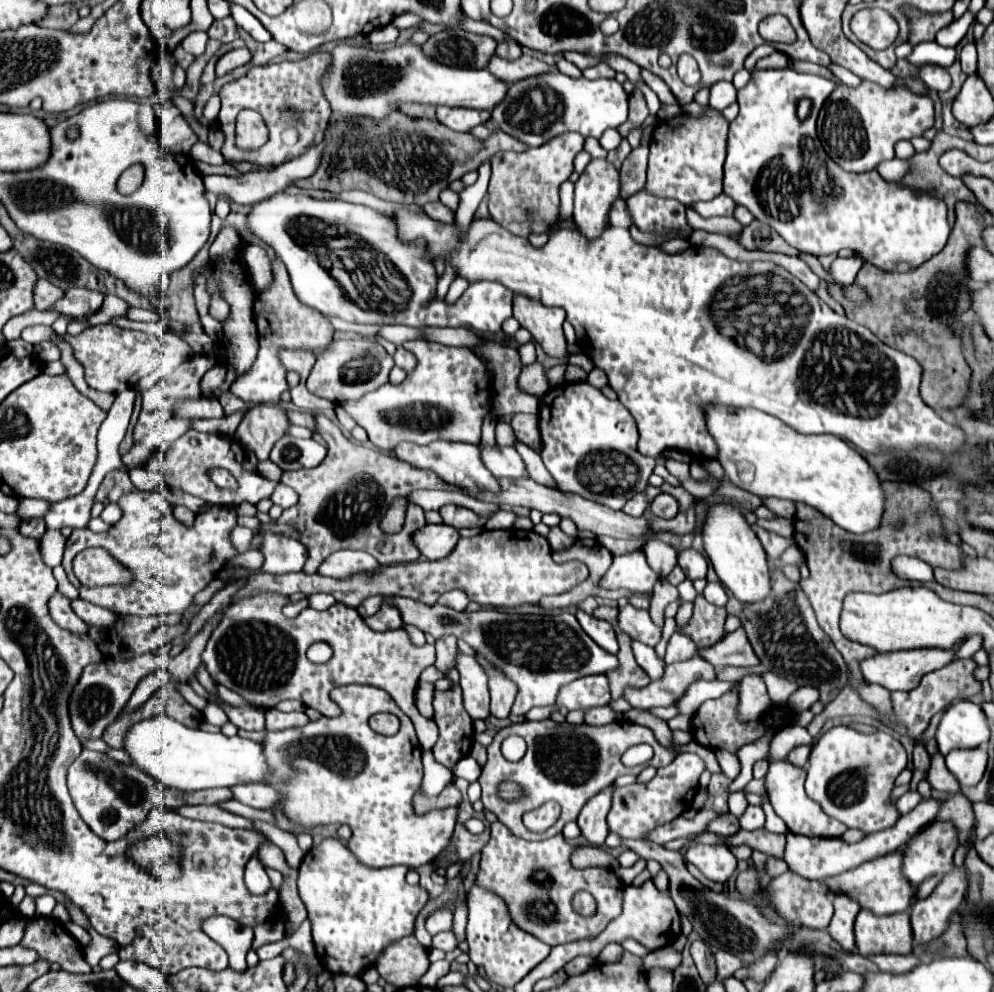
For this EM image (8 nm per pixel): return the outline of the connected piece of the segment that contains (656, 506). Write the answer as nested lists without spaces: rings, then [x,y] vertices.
[[[659,494],[651,502],[651,512],[655,516],[661,516],[661,518],[675,518],[679,512],[679,504],[671,494]]]

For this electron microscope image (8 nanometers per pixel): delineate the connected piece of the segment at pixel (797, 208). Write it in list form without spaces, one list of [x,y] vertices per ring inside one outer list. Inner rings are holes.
[[[791,68],[753,72],[749,84],[739,90],[737,102],[741,110],[739,110],[739,116],[731,121],[731,126],[729,126],[723,192],[729,198],[733,198],[735,204],[745,206],[757,220],[775,228],[785,238],[785,242],[797,248],[799,252],[823,256],[823,254],[837,254],[841,248],[853,248],[867,262],[879,266],[881,270],[893,272],[899,264],[909,264],[911,268],[917,268],[929,258],[933,258],[935,254],[939,254],[949,240],[951,228],[947,224],[947,208],[941,200],[935,200],[929,194],[915,196],[907,188],[899,188],[883,180],[877,170],[855,174],[855,172],[845,172],[833,162],[827,162],[827,170],[829,170],[831,182],[841,186],[841,194],[831,204],[823,206],[813,200],[807,188],[807,182],[803,178],[801,142],[803,146],[815,144],[815,150],[819,150],[819,156],[823,156],[819,148],[815,120],[821,110],[821,104],[827,100],[827,96],[833,92],[835,86],[837,84],[829,78],[815,76],[815,74],[799,74]],[[801,98],[809,98],[813,102],[811,114],[805,120],[797,118],[797,102]]]

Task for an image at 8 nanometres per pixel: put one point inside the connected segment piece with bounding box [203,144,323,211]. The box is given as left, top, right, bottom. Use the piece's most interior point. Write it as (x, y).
(257, 185)

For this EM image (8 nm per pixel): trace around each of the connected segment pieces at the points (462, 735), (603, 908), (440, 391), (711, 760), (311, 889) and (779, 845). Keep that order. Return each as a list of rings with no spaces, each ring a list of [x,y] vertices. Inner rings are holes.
[[[453,684],[449,692],[435,692],[433,710],[433,720],[439,728],[439,740],[433,746],[435,760],[447,768],[453,768],[457,760],[469,754],[475,738],[473,720],[463,708],[459,684]]]
[[[497,820],[491,824],[491,840],[481,850],[481,870],[477,874],[477,882],[491,888],[507,902],[509,914],[517,926],[549,946],[595,938],[623,910],[623,884],[611,868],[575,868],[571,864],[571,854],[577,848],[579,846],[567,842],[563,834],[539,842],[517,838]],[[577,890],[589,890],[595,896],[595,916],[585,918],[573,910],[571,898]]]
[[[409,340],[403,342],[403,348],[411,350],[419,360],[411,376],[399,386],[387,382],[379,390],[365,394],[361,400],[345,402],[341,406],[367,430],[369,440],[385,452],[391,452],[403,440],[421,446],[435,440],[479,444],[481,424],[491,406],[491,386],[483,362],[469,348],[443,346],[429,340]],[[481,378],[483,402],[479,398]]]
[[[691,742],[683,750],[697,754],[712,774],[721,774],[721,768],[712,749],[705,748],[701,744],[697,744],[697,742]]]
[[[325,838],[305,854],[297,888],[309,912],[313,942],[323,968],[333,974],[359,976],[375,964],[387,944],[411,936],[413,922],[427,904],[429,892],[419,884],[407,884],[407,870],[403,866],[367,868],[337,838]]]
[[[765,828],[759,830],[739,830],[735,836],[729,836],[729,846],[735,844],[747,844],[753,850],[759,850],[767,856],[775,856],[781,858],[783,850],[785,850],[785,836],[783,834],[771,834]]]

